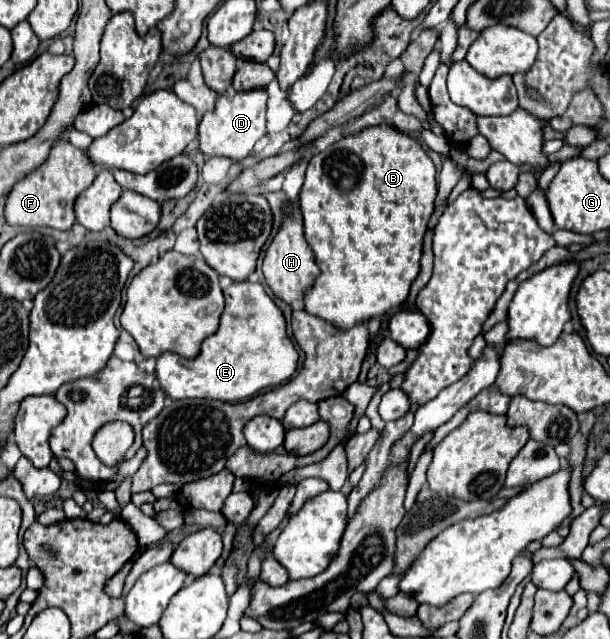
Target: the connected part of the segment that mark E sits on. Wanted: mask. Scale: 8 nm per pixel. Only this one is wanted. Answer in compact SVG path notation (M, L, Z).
M232 282L224 290L224 296L226 308L220 318L220 328L202 342L202 352L196 358L188 360L174 352L164 352L156 358L156 378L168 398L240 402L264 388L284 384L294 374L298 352L286 334L282 310L266 294L264 286L258 282Z

